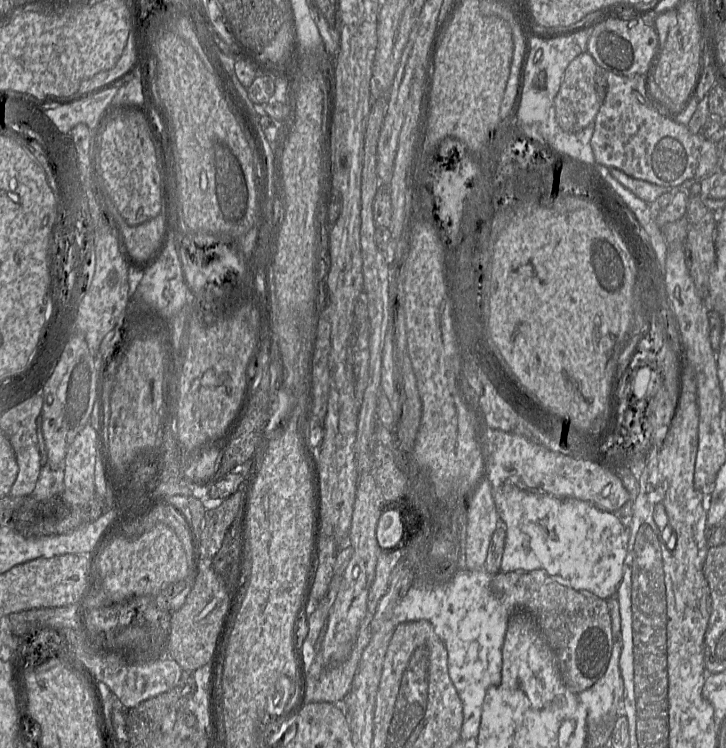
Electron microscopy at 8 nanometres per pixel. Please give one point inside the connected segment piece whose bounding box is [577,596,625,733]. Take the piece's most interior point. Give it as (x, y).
(605, 697)

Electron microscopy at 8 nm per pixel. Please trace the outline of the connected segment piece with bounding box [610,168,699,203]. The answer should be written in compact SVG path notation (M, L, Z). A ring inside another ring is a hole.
M610 168L610 173L614 179L646 203L656 201L659 196L667 192L675 195L679 191L689 191L694 183L699 182L699 180L687 180L675 187L664 187L645 180L633 178L616 168Z

